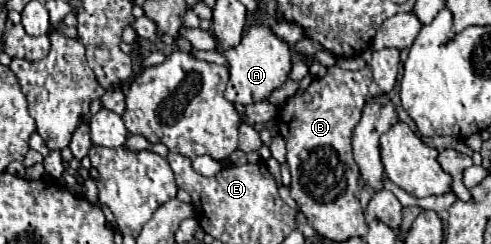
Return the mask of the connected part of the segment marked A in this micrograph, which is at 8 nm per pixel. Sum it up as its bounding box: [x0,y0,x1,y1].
[223,26,291,104]

